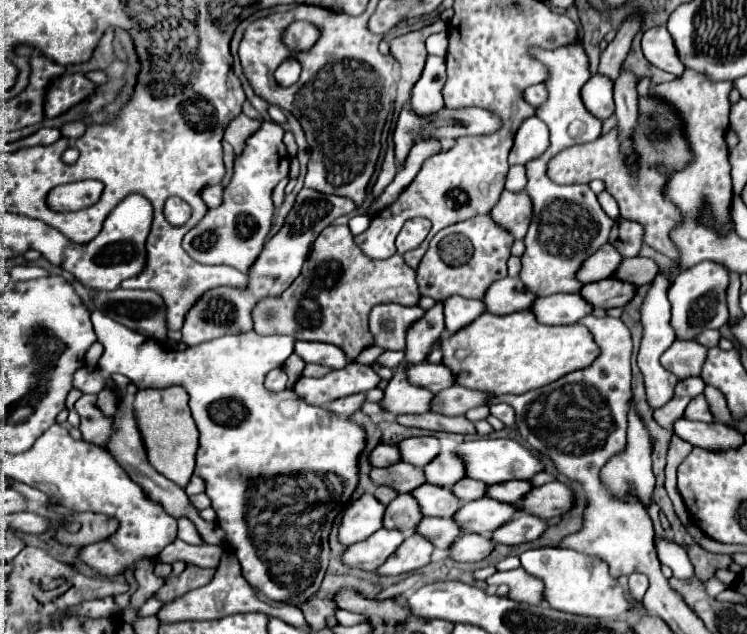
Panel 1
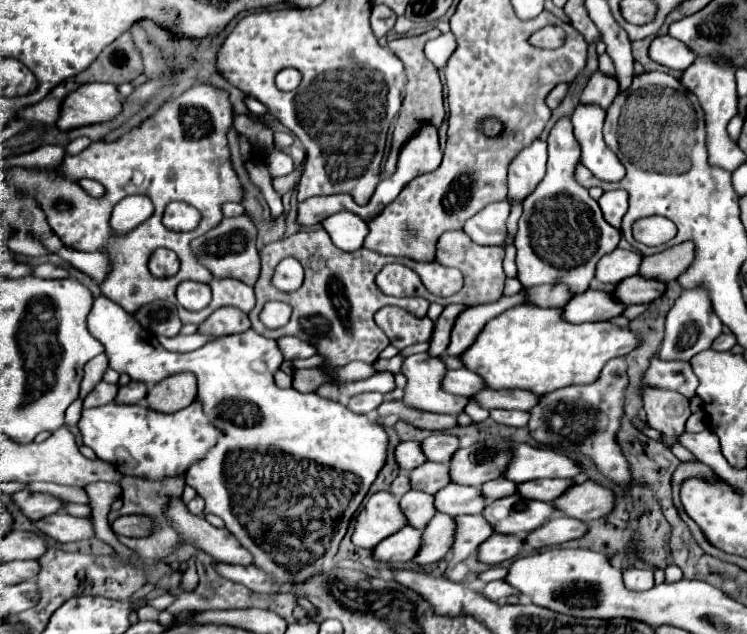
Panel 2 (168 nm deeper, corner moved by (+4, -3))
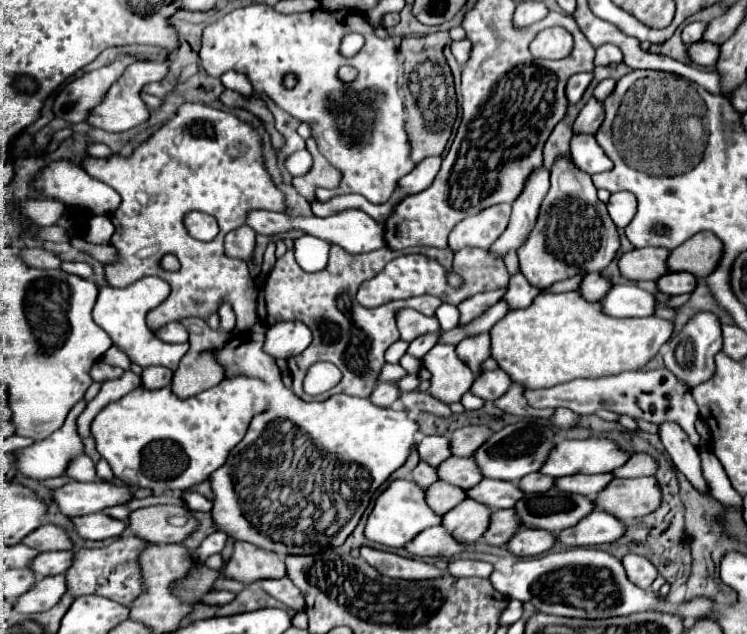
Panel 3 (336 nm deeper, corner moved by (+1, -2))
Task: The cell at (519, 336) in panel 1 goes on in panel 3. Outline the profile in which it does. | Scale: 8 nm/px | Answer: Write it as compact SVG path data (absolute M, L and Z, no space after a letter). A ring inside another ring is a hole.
M571 291L571 293L539 293L529 307L511 309L503 319L499 319L493 325L493 329L489 333L491 333L491 357L497 361L499 369L503 369L511 377L513 383L519 383L525 389L543 389L543 387L555 387L559 383L567 383L571 379L599 379L599 377L607 377L607 375L617 375L621 371L635 371L635 369L643 367L651 357L657 355L659 347L671 337L671 331L673 331L673 323L665 321L665 319L659 319L659 317L643 317L643 319L615 319L615 317L607 317L607 315L599 313L599 303L587 303L585 299L579 299L579 295L575 295L575 291ZM551 345L563 345L565 347L565 351L559 355L559 361L557 361L553 351L551 351L551 355L543 355L543 349L547 349Z

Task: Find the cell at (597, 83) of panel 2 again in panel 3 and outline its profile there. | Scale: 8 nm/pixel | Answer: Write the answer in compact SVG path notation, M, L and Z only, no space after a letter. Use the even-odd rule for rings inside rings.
M591 97L585 107L581 109L579 117L575 119L575 125L573 125L573 131L575 133L595 133L599 129L599 125L603 123L605 119L605 109L603 109L603 103L597 101L595 97Z

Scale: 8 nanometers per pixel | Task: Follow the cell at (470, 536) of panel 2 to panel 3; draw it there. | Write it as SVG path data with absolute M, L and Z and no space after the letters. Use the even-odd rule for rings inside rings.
M513 509L493 511L489 519L489 527L483 533L481 541L487 545L505 545L507 539L517 531L517 527L519 527L519 521L515 519Z

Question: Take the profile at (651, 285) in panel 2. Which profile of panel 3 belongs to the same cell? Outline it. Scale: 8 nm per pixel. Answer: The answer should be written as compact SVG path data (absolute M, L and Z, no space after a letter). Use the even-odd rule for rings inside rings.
M665 273L655 283L657 289L665 295L683 295L693 291L695 277L691 273Z

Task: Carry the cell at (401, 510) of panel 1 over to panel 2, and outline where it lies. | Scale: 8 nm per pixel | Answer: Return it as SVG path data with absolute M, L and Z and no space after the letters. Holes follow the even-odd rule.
M418 490L406 492L400 500L400 506L402 506L404 514L408 516L408 524L414 528L420 528L420 530L426 528L426 524L436 514L434 496L428 496L428 494L418 492Z

